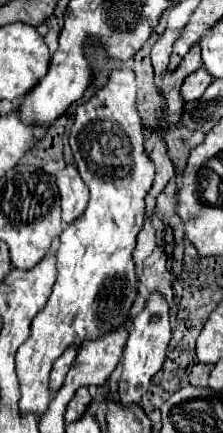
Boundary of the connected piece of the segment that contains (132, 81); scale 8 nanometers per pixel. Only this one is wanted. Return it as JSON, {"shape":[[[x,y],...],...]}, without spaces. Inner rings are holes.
{"shape":[[[112,70],[106,84],[96,90],[96,94],[76,108],[74,124],[70,130],[70,148],[84,184],[90,190],[90,202],[82,216],[78,216],[70,226],[66,226],[58,238],[56,248],[56,282],[52,296],[46,306],[32,322],[30,338],[20,346],[16,354],[16,374],[20,382],[20,410],[44,414],[50,402],[48,376],[56,358],[70,346],[79,348],[85,340],[96,340],[104,334],[118,330],[130,316],[130,308],[136,300],[136,272],[134,272],[134,248],[136,234],[144,226],[146,210],[144,198],[154,180],[154,164],[150,162],[144,148],[144,128],[136,110],[136,78],[134,72]]]}

